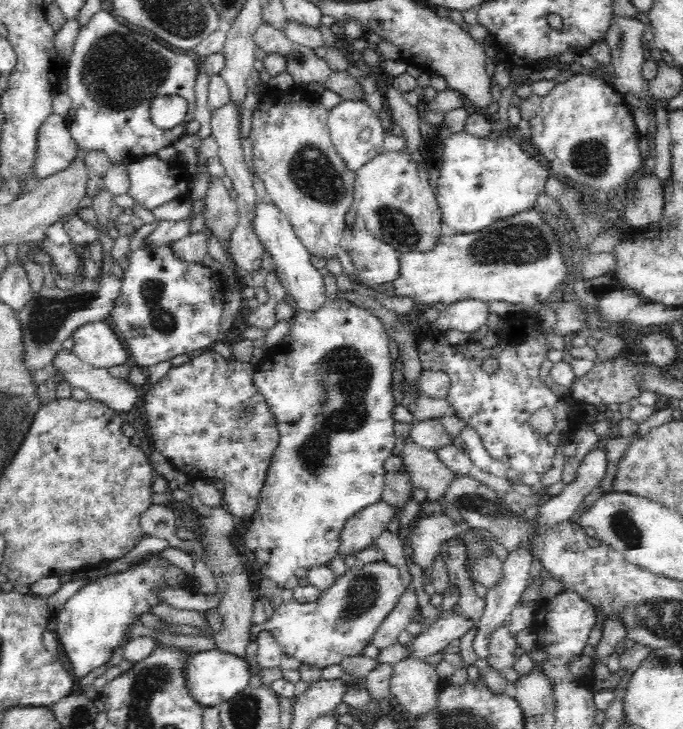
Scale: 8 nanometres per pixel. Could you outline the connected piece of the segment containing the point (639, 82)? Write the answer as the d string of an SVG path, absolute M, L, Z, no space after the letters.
M613 15L610 21L605 41L611 48L612 60L614 67L614 76L610 77L608 82L616 91L621 92L629 99L634 100L636 97L646 93L647 80L642 77L642 64L644 59L644 48L642 47L642 36L649 28L647 21L640 20L636 17L622 17Z

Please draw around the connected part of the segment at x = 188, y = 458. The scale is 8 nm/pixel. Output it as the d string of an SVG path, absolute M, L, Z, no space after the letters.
M208 350L182 365L172 366L160 381L151 385L144 396L146 424L155 450L161 452L172 467L192 476L193 480L221 480L225 488L222 505L234 517L251 521L279 442L278 421L264 396L258 393L258 387L254 386L253 378L257 371L255 365L249 362L229 360Z

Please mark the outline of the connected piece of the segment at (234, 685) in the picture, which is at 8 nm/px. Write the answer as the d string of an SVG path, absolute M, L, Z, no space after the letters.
M219 649L196 652L190 656L184 656L183 661L183 679L186 682L187 692L203 707L218 706L226 702L226 699L232 698L238 694L238 691L249 686L250 677L253 675L246 659Z

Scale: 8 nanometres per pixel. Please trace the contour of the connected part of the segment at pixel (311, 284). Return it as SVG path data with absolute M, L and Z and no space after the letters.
M270 196L264 201L256 199L256 214L254 214L254 231L260 239L262 246L271 254L276 263L276 274L280 281L300 310L318 310L326 302L326 289L324 278L312 265L309 250L306 249L295 233L294 227L290 224L287 216L272 203Z

